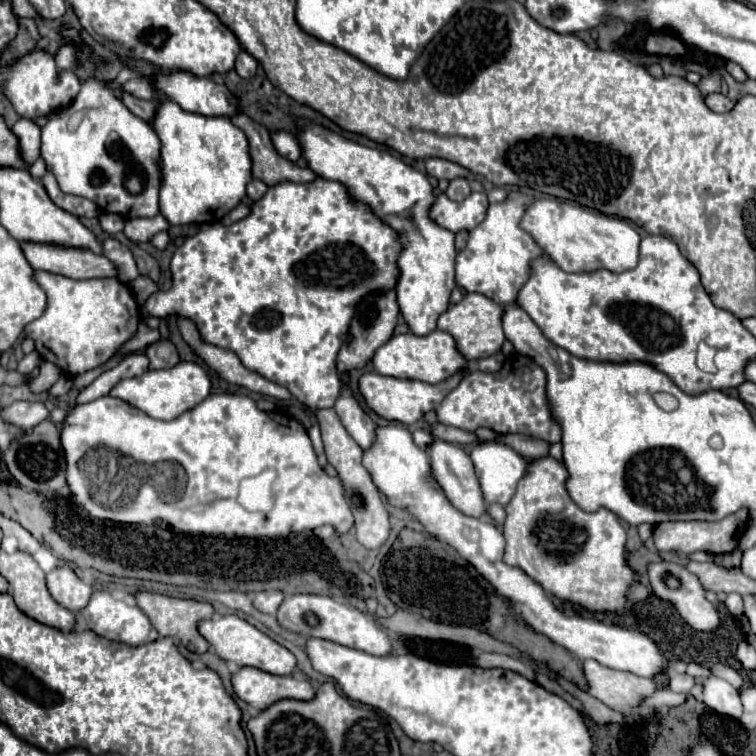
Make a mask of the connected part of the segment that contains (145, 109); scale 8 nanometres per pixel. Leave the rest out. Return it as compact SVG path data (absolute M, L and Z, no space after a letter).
M121 94L121 102L141 120L145 122L153 122L155 118L155 102L143 102L143 100L137 100L137 98L127 98L127 94Z

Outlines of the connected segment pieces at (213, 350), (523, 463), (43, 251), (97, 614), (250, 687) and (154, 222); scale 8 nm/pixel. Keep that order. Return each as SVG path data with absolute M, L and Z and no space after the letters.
M177 316L177 326L181 330L181 336L183 340L189 344L189 348L211 368L219 374L219 378L231 382L231 384L237 384L237 386L243 386L251 392L259 392L259 394L265 394L265 396L273 396L273 398L279 398L279 400L289 400L291 398L291 392L251 370L247 370L237 354L231 354L231 350L223 350L219 346L213 346L213 344L207 344L197 326L189 320L189 318L183 318L183 316Z
M483 442L483 444L477 444L471 450L471 460L475 464L475 474L477 474L479 484L481 484L483 500L487 504L493 504L495 502L495 504L507 506L507 502L515 494L515 484L527 474L529 460L523 458L523 456L519 456L511 446L501 444L501 442Z
M19 242L19 246L33 270L61 274L73 280L117 276L115 266L105 256L95 256L87 248L65 248L39 242Z
M93 592L89 604L81 610L87 626L113 642L123 642L127 646L141 646L147 642L151 632L151 622L139 606L115 600L109 592Z
M247 666L231 674L231 686L243 702L257 710L265 710L279 698L311 700L315 696L315 690L307 680L299 680L295 676L275 676Z
M157 214L153 218L133 218L133 220L127 220L123 232L133 242L149 242L157 232L167 230L167 228L169 228L167 220L161 214Z

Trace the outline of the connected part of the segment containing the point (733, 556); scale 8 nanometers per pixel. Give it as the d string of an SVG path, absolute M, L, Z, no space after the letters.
M735 548L733 552L725 552L725 554L713 554L713 562L725 570L731 570L731 568L739 568L741 564L741 550Z

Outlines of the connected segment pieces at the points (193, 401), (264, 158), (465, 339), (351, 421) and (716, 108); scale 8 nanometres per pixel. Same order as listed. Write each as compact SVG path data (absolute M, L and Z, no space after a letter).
M179 362L177 366L167 370L147 370L141 376L125 378L109 390L109 396L125 400L127 404L149 414L151 418L171 420L183 414L183 410L191 410L191 406L197 406L203 398L209 396L209 392L211 392L211 380L207 372L199 364Z
M239 112L231 118L231 122L241 128L249 142L249 156L253 162L253 178L259 178L267 182L267 186L273 186L283 180L291 182L313 182L315 174L309 168L299 168L293 162L285 160L277 154L271 142L271 134L265 126L257 124L247 114Z
M465 294L461 302L451 304L439 316L437 328L455 338L457 350L467 360L479 360L479 358L487 358L487 356L501 350L501 346L505 342L505 334L503 334L503 328L501 328L501 316L503 316L503 308L497 302L491 302L483 294Z
M343 372L341 376L341 392L337 396L337 402L335 402L335 412L341 420L341 424L345 426L345 430L349 432L349 436L361 446L361 448L367 448L371 446L371 434L375 430L375 424L373 420L363 412L363 408L359 406L359 402L355 400L355 396L351 394L351 388L349 388L349 374Z
M709 94L707 98L705 98L705 102L707 102L707 106L713 110L713 112L729 112L733 106L735 106L735 102L731 100L731 104L729 104L729 98L725 96L725 94Z

